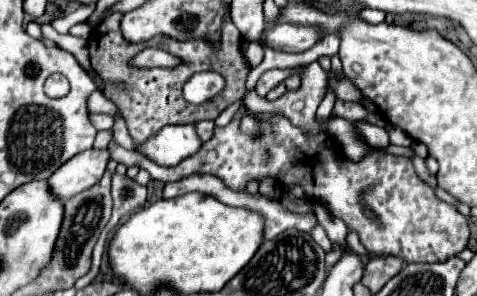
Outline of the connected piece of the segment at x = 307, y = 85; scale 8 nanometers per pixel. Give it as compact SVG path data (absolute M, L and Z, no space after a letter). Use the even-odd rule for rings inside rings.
M310 62L302 70L302 84L298 90L288 90L274 102L260 98L255 90L252 90L244 95L244 102L252 112L282 114L294 126L300 126L304 134L314 136L320 132L316 108L326 94L326 70L318 62Z

